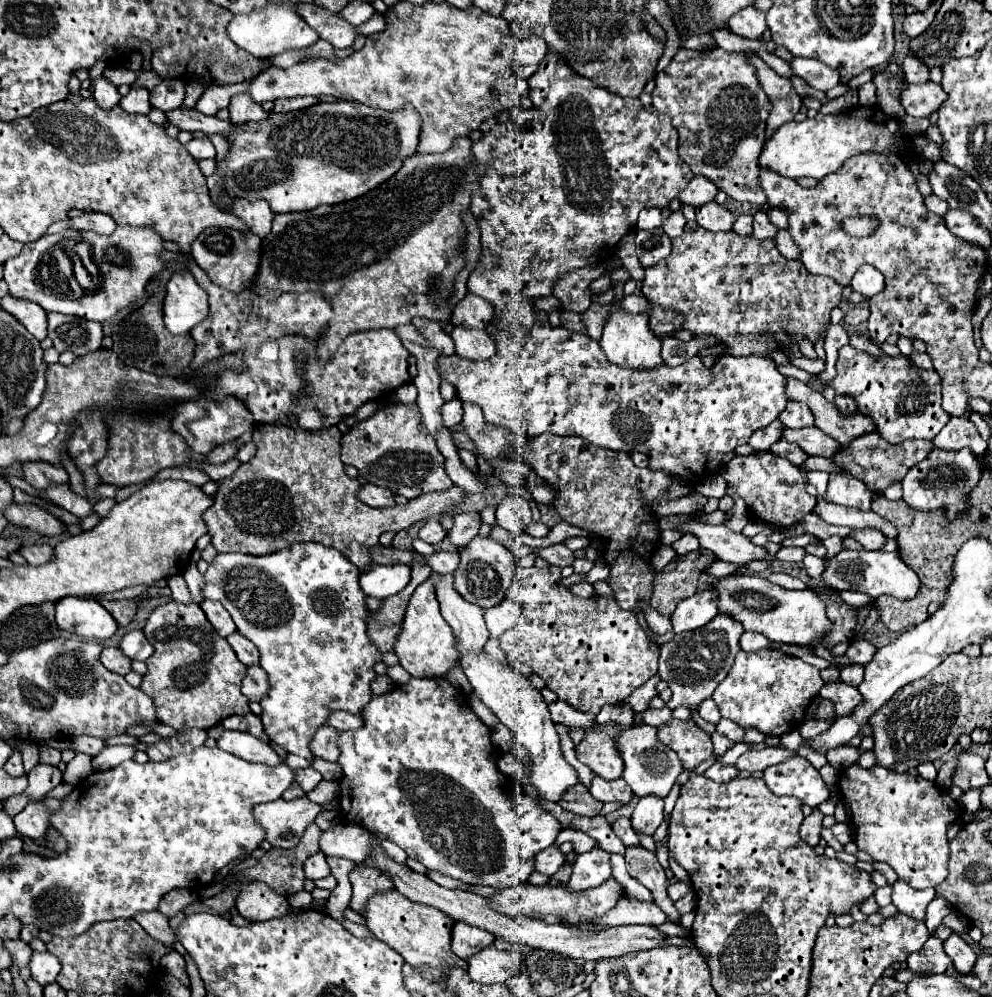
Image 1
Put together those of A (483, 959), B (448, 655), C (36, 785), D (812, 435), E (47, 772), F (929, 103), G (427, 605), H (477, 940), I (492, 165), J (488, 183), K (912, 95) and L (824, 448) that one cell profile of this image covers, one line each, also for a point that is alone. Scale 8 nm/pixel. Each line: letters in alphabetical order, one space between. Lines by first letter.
A
B G
C E
D L
F K
H
I J

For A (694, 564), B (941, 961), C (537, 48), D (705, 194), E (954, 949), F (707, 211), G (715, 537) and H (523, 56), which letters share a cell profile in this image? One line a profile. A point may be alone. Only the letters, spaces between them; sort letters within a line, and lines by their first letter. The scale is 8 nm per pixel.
A
B
C H
D
E
F
G

